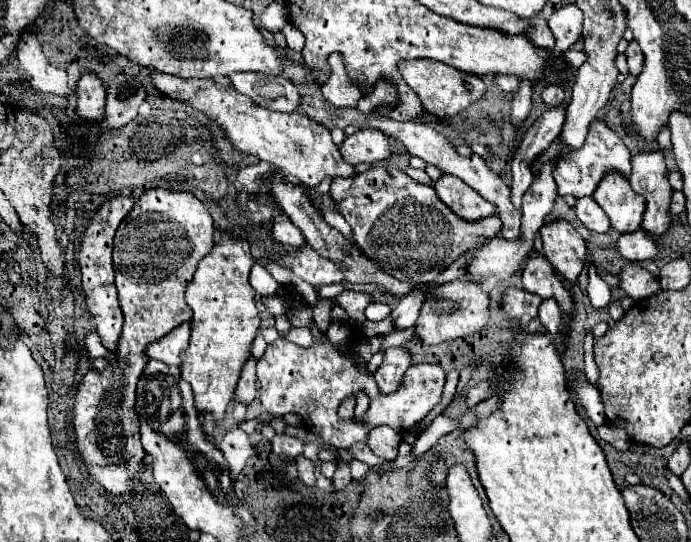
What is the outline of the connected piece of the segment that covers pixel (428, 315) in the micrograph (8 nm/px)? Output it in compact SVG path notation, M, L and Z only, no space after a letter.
M473 278L447 282L427 294L423 308L421 308L421 314L417 318L417 324L415 324L417 336L427 344L439 344L445 340L455 340L455 338L479 334L489 322L489 308L491 308L489 294Z

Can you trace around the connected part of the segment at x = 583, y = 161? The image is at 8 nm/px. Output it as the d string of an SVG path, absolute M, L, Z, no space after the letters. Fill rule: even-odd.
M593 120L581 150L573 150L573 154L569 154L569 158L561 158L561 162L557 162L557 170L553 170L553 178L557 182L559 196L571 194L575 198L583 198L583 196L591 196L595 192L599 180L609 170L617 170L617 172L629 176L631 174L631 154L629 154L627 146L623 144L623 140L611 128L607 128L607 124L603 120Z

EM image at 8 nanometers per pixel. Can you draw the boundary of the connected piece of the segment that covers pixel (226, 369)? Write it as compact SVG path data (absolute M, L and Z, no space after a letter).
M219 232L213 250L199 262L193 280L187 286L185 300L193 310L193 332L189 348L181 354L181 376L191 384L199 416L211 414L221 420L233 398L241 366L249 356L251 342L259 330L259 312L255 306L255 290L249 284L253 256L249 242L233 232Z

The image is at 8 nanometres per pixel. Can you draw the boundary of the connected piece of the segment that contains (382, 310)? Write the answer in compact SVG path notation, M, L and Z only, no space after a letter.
M373 302L365 308L365 318L367 320L383 320L391 314L391 306L385 302Z

